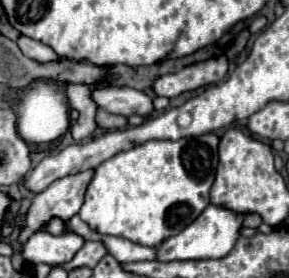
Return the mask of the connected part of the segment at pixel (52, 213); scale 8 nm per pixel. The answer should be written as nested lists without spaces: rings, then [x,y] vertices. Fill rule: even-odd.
[[[92,171],[68,175],[54,181],[48,189],[38,193],[28,207],[26,221],[18,235],[18,243],[24,245],[30,239],[30,235],[40,231],[52,217],[68,223],[80,211],[90,179]]]

